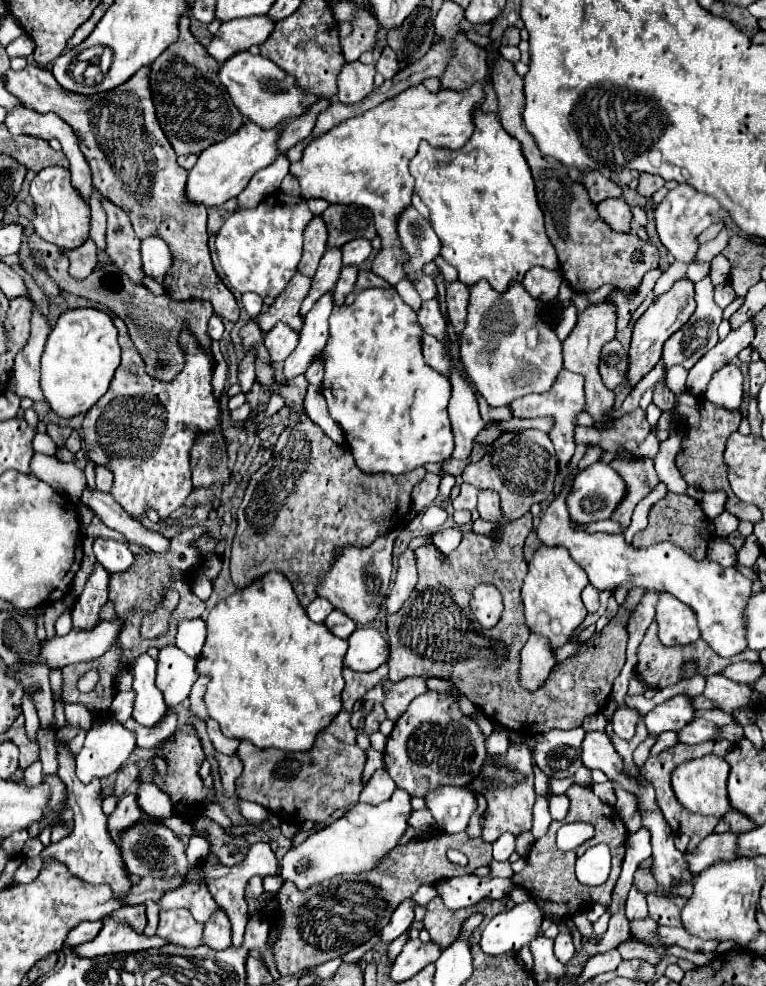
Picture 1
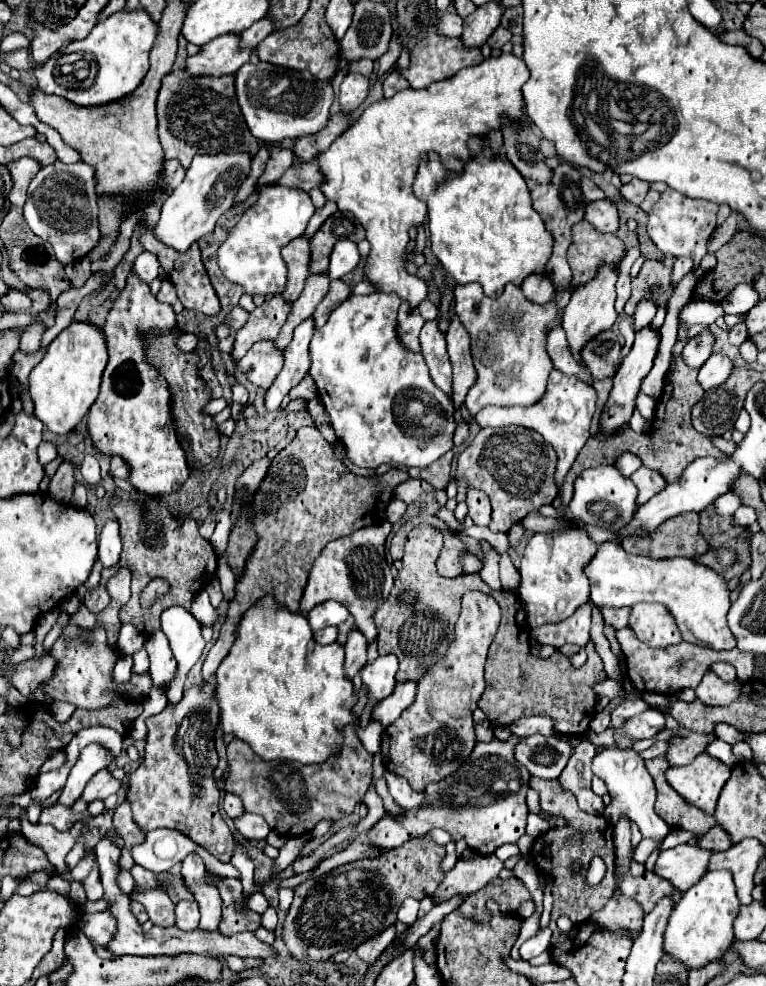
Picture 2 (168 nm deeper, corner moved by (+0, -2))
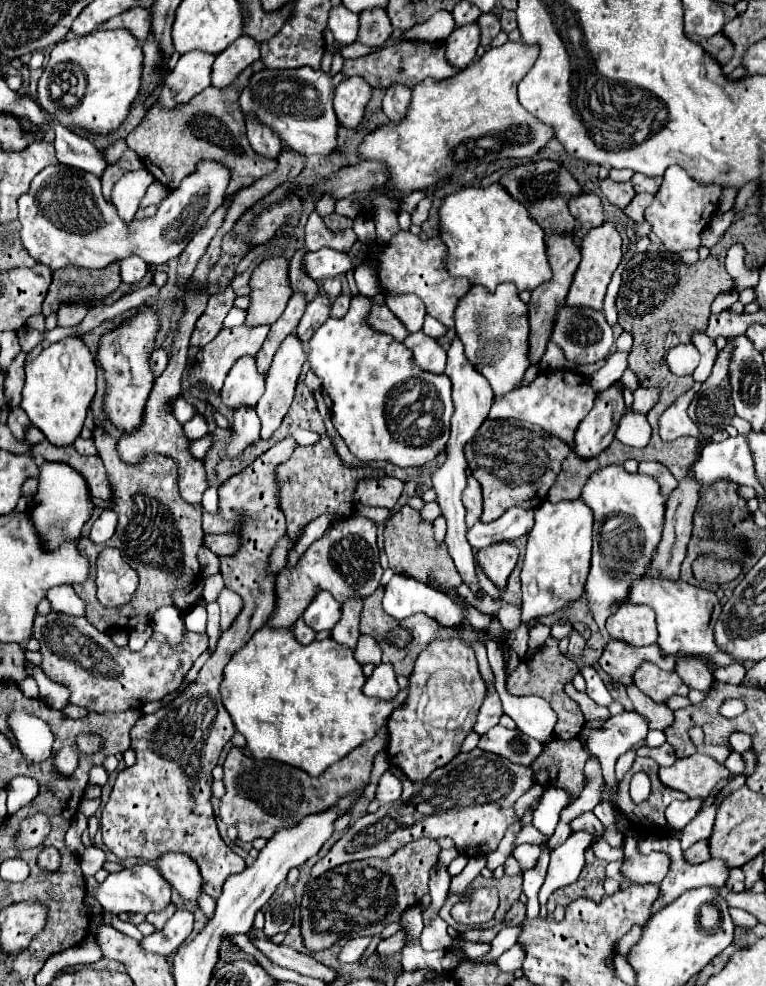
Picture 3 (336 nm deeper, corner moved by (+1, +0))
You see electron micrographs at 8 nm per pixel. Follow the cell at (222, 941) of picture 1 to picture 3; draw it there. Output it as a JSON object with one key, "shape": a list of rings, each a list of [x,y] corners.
{"shape":[[[167,853],[157,859],[159,873],[179,891],[185,901],[197,903],[203,893],[203,877],[199,875],[199,867],[195,867],[195,859],[189,855]]]}

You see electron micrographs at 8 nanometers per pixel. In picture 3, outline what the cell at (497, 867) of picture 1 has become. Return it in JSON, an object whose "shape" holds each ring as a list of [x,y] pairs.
{"shape":[[[399,929],[395,935],[379,941],[379,945],[375,949],[375,955],[377,957],[391,957],[395,953],[401,953],[403,947],[405,947],[405,931]]]}

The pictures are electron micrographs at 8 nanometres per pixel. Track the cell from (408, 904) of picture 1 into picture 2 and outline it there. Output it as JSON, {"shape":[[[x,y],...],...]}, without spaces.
{"shape":[[[392,925],[392,927],[388,927],[384,933],[380,933],[380,935],[372,937],[372,939],[364,941],[362,945],[358,945],[358,947],[356,947],[356,955],[358,955],[364,963],[372,965],[372,963],[382,955],[382,951],[392,943],[394,935],[396,935],[396,929],[394,929],[394,925]]]}

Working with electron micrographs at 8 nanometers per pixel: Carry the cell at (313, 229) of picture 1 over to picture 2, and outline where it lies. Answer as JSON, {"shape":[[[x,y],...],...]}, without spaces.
{"shape":[[[298,237],[296,241],[288,243],[282,249],[282,259],[288,267],[288,281],[282,291],[282,297],[292,303],[302,293],[304,281],[308,277],[308,239]]]}

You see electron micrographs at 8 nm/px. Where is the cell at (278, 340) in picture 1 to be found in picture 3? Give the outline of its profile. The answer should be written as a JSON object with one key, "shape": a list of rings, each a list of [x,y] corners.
{"shape":[[[243,355],[243,359],[239,359],[231,367],[225,379],[225,385],[221,389],[223,403],[231,409],[237,409],[239,405],[255,407],[255,403],[263,395],[263,383],[265,373],[259,373],[259,369],[255,367],[255,357]]]}

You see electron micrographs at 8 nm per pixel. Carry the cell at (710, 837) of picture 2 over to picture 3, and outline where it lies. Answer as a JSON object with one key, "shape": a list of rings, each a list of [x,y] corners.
{"shape":[[[703,839],[703,841],[697,841],[693,847],[689,847],[685,851],[685,859],[689,863],[701,863],[701,861],[707,861],[711,857],[711,849],[709,849],[709,839]]]}

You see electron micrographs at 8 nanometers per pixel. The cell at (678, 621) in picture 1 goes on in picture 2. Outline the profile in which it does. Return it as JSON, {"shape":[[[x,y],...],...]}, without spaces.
{"shape":[[[636,603],[628,617],[628,627],[650,647],[666,647],[682,641],[680,631],[668,611],[656,603]]]}

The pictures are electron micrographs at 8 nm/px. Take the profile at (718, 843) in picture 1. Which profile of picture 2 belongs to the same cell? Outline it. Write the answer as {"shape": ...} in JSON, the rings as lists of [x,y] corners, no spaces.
{"shape":[[[688,843],[678,845],[674,849],[662,851],[652,871],[684,893],[688,887],[700,881],[700,877],[704,877],[710,855],[710,851],[692,847]]]}

